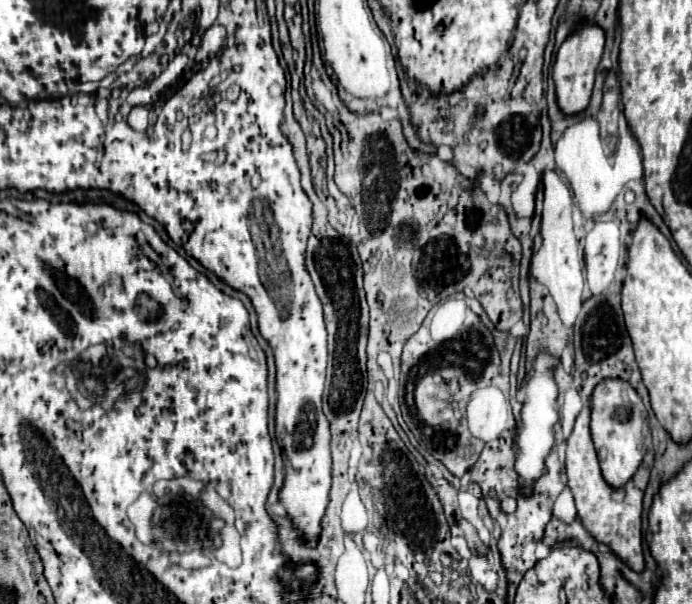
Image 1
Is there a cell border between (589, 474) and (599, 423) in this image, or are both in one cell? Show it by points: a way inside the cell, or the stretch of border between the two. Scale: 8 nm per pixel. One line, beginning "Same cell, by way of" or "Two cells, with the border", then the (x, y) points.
Two cells, with the border (588, 402), (591, 409), (590, 435), (596, 450), (597, 462), (599, 462), (599, 468), (604, 481), (607, 481), (608, 485), (614, 488)

